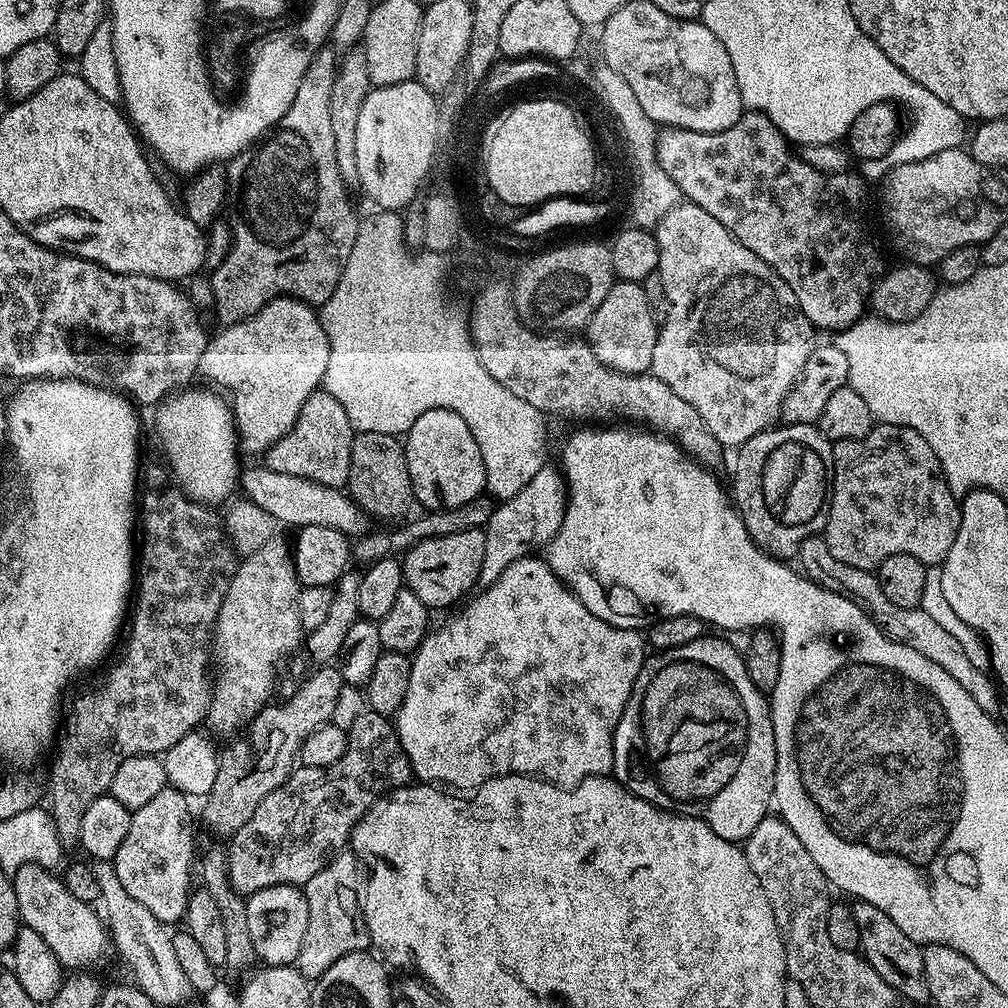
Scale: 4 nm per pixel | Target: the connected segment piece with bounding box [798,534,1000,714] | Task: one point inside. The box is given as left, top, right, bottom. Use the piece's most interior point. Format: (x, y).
(911, 626)

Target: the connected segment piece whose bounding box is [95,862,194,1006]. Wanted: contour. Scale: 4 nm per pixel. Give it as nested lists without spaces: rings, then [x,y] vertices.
[[[100,862],[95,865],[98,886],[100,887],[99,903],[104,904],[102,916],[106,921],[106,927],[114,941],[114,948],[124,955],[128,968],[132,971],[131,979],[137,988],[146,993],[157,1006],[163,1004],[180,1004],[194,996],[194,990],[186,974],[178,967],[178,958],[172,956],[173,933],[169,925],[163,924],[138,898],[133,898],[122,886],[115,867],[108,862]]]

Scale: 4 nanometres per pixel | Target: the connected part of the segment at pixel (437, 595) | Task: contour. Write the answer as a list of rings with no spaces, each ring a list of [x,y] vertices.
[[[483,528],[419,540],[403,553],[404,583],[411,592],[418,594],[418,598],[422,598],[429,610],[448,608],[455,600],[463,601],[477,587],[485,554],[486,538]]]

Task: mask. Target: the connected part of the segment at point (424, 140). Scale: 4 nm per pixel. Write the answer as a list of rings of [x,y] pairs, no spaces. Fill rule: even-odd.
[[[407,80],[406,82],[398,82],[392,86],[382,86],[381,88],[373,87],[372,92],[366,98],[366,102],[362,102],[362,111],[358,114],[358,135],[354,141],[354,154],[358,162],[358,174],[356,180],[358,184],[364,187],[364,192],[370,199],[376,203],[375,207],[380,210],[404,210],[404,207],[415,198],[420,192],[420,187],[426,184],[432,171],[431,159],[434,158],[436,152],[436,139],[440,136],[438,132],[438,100],[430,91],[426,90],[426,86],[422,86],[415,80]]]

